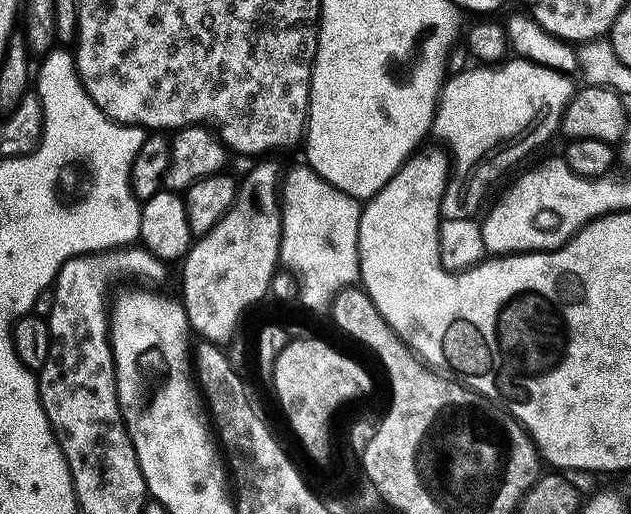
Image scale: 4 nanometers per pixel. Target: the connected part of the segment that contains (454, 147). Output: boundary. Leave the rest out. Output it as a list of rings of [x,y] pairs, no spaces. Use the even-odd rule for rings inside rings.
[[[510,59],[497,67],[467,68],[466,72],[451,76],[443,84],[432,133],[435,138],[438,136],[443,141],[441,144],[452,158],[452,176],[442,207],[445,220],[475,220],[479,216],[477,213],[483,212],[482,200],[485,199],[486,192],[513,165],[520,164],[529,153],[534,153],[541,145],[548,144],[550,136],[561,130],[562,117],[576,92],[576,86],[570,81],[571,78],[565,73],[558,73],[532,61]]]

